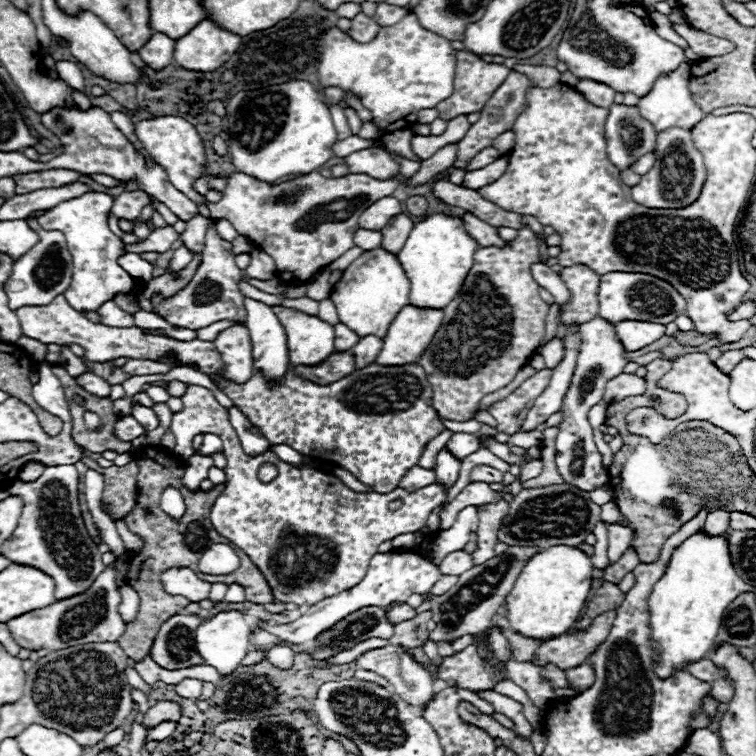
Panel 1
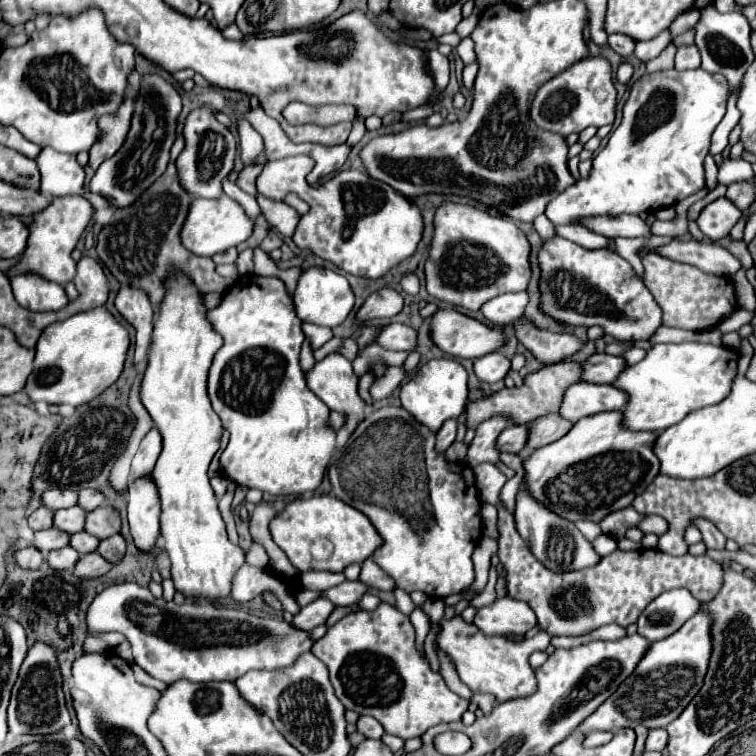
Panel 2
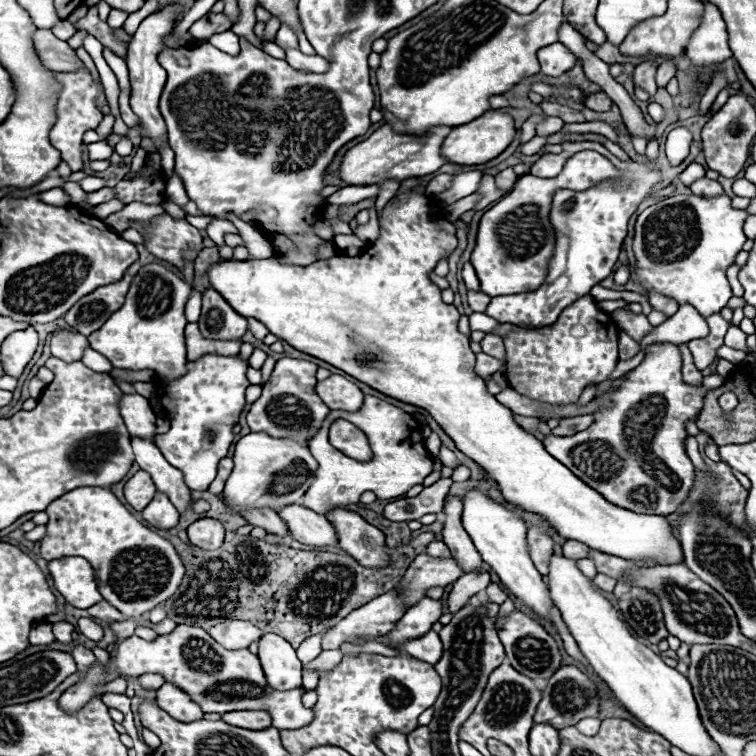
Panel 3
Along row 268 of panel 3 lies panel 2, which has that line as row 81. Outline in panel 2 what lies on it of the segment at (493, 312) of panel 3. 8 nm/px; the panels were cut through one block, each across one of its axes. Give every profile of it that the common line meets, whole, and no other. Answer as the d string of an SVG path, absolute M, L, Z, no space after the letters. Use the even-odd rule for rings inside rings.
M582 58L564 72L548 80L538 92L530 108L530 116L538 128L558 132L568 136L572 132L582 132L588 126L614 124L616 110L616 90L612 80L612 68L606 58ZM578 128L578 130L576 130Z

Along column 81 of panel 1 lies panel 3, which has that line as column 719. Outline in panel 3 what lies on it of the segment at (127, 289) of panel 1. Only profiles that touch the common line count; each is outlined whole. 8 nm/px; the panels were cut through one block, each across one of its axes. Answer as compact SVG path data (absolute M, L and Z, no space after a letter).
M680 194L646 208L634 224L636 274L642 286L666 294L678 304L692 304L702 316L720 312L732 298L726 268L746 242L742 232L746 216L746 210L732 208L732 200L726 194L716 198Z

